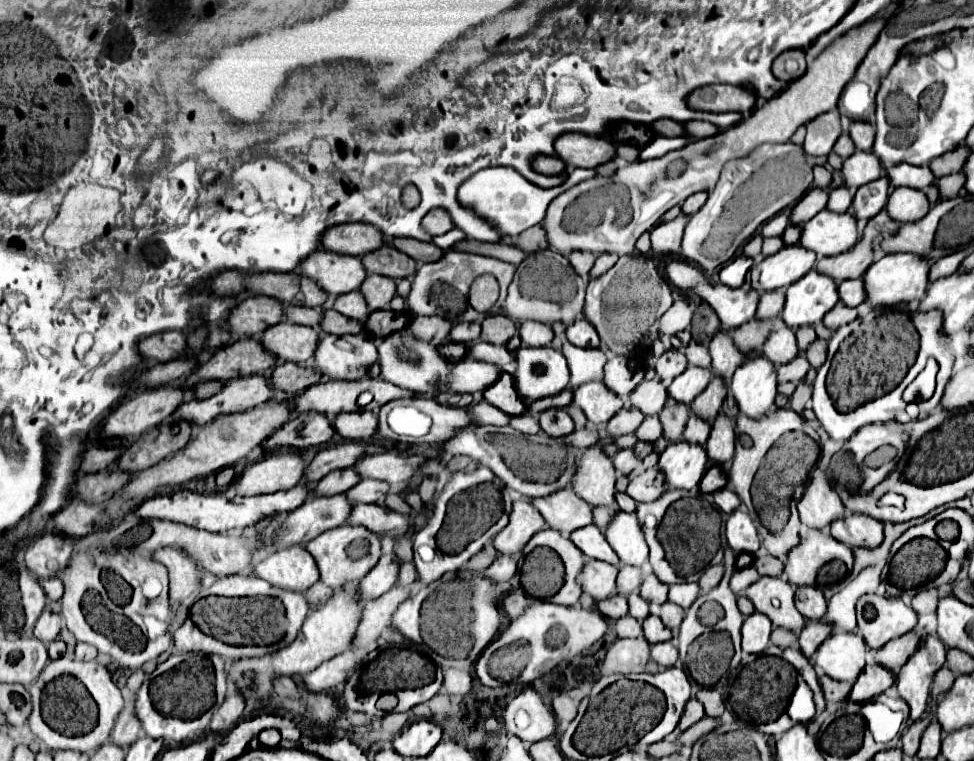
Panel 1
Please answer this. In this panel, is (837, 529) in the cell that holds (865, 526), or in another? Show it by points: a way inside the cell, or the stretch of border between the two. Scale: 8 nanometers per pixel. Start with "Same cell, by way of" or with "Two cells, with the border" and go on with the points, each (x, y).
Same cell, by way of (848, 540)

